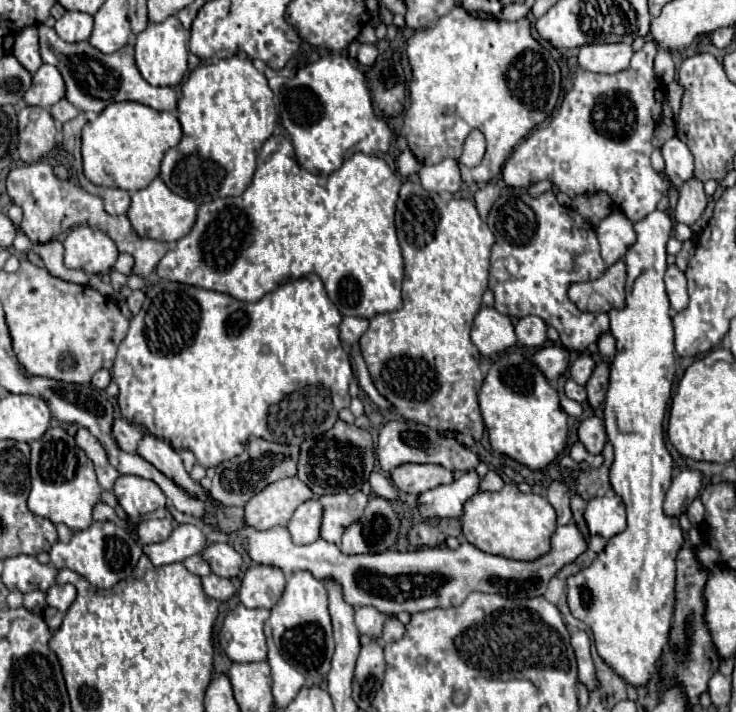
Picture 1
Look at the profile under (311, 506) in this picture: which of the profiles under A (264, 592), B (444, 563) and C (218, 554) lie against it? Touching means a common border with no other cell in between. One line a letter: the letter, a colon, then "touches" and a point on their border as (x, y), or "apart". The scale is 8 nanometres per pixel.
A: apart
B: touches (300, 544)
C: apart

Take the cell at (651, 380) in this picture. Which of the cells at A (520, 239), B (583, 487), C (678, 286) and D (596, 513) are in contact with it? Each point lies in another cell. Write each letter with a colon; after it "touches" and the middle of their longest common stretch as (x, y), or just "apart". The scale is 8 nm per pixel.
A: touches (609, 321)
B: touches (611, 464)
C: touches (666, 291)
D: touches (625, 513)

